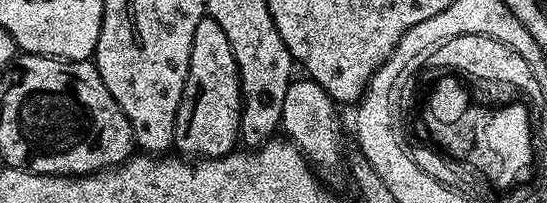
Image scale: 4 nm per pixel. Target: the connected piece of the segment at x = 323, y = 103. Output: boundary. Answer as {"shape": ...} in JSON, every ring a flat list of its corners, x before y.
{"shape":[[309,78,301,79,291,79,288,91,284,93,284,110,280,113,281,131,285,139,301,150,311,165,319,169,334,168,344,160,342,124,338,121,339,105,327,94,324,86]]}

